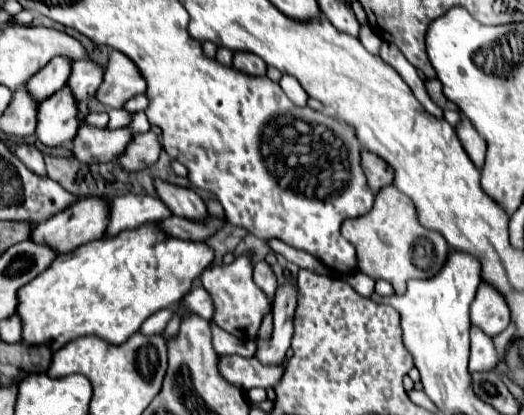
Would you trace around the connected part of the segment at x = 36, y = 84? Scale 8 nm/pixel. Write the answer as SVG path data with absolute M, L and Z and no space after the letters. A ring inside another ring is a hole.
M55 57L51 59L51 63L47 63L39 73L35 73L29 83L25 85L25 89L33 95L33 99L47 99L49 95L53 95L55 91L63 89L67 85L69 73L71 73L71 63L63 57Z

